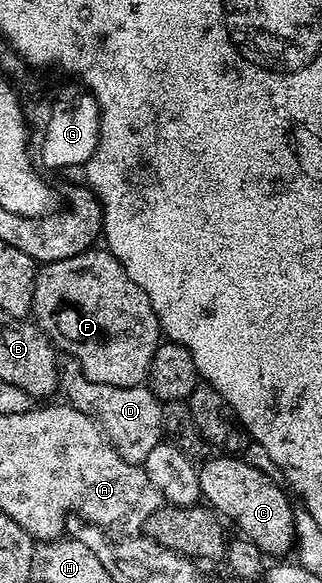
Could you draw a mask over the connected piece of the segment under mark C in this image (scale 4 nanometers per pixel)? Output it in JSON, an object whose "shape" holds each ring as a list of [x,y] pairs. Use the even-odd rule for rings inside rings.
{"shape":[[[217,456],[206,461],[200,467],[201,492],[204,501],[222,519],[233,518],[233,522],[238,526],[240,533],[248,538],[262,555],[265,554],[285,554],[295,546],[295,510],[289,507],[289,498],[277,487],[276,481],[265,477],[260,469],[248,466],[245,462],[240,462],[237,456]]]}

